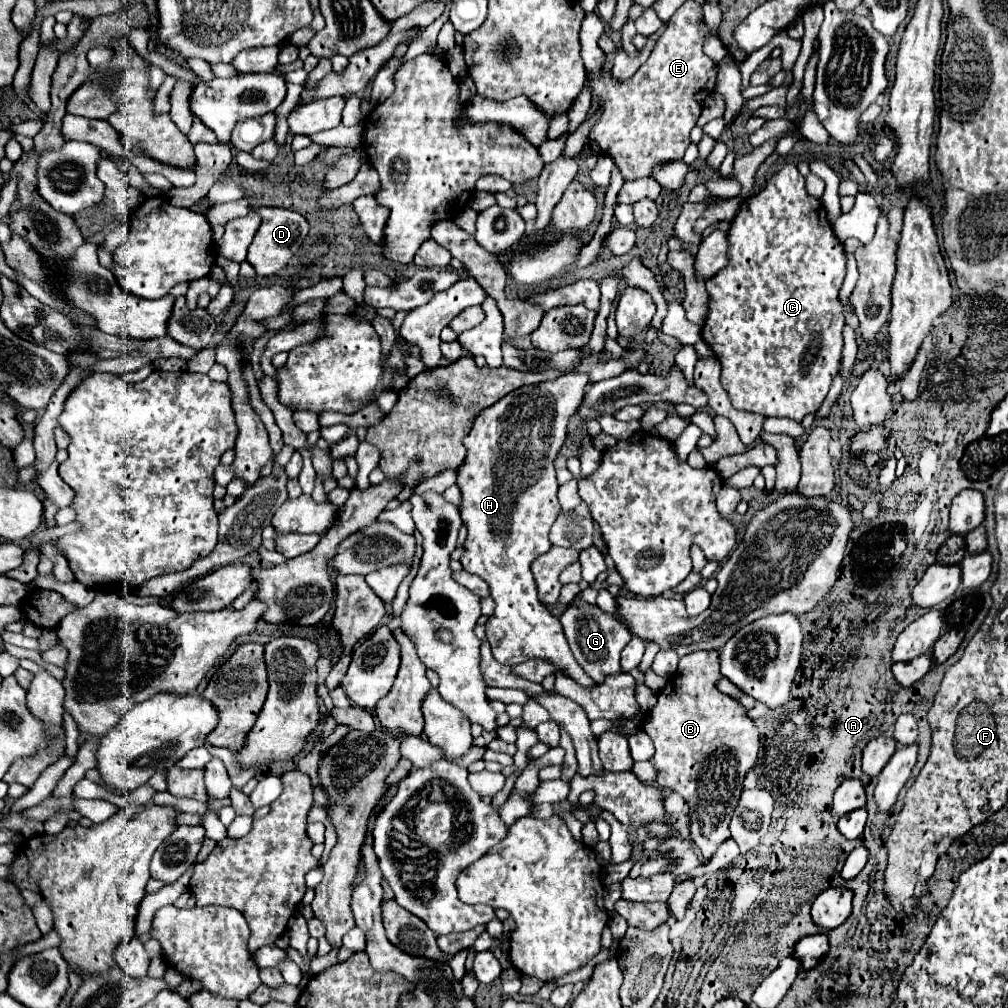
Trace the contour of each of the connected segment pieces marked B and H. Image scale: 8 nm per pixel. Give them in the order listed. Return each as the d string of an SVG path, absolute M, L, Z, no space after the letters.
M691 652L679 660L677 672L667 680L665 688L657 694L655 708L647 714L643 722L643 730L655 744L655 754L651 764L657 770L655 784L661 788L671 788L685 798L691 808L691 838L703 852L703 858L709 860L717 846L727 840L729 820L739 802L743 780L747 770L755 764L759 752L759 732L755 730L755 722L747 716L747 708L717 690L717 682L723 678L721 674L721 658L717 652Z
M563 374L555 380L521 386L519 390L503 396L499 402L487 406L475 418L469 436L463 440L467 446L467 458L457 474L457 486L463 492L461 518L467 524L469 536L465 540L465 554L461 564L467 572L481 576L491 586L491 598L495 600L495 612L487 620L487 640L491 644L493 658L509 666L525 660L547 660L559 672L569 672L579 684L595 684L585 670L577 664L569 642L563 634L559 618L551 614L537 598L537 586L531 578L531 562L551 548L549 528L561 512L557 500L557 480L553 460L567 436L567 424L571 414L575 414L579 402L583 400L587 386L585 374Z

